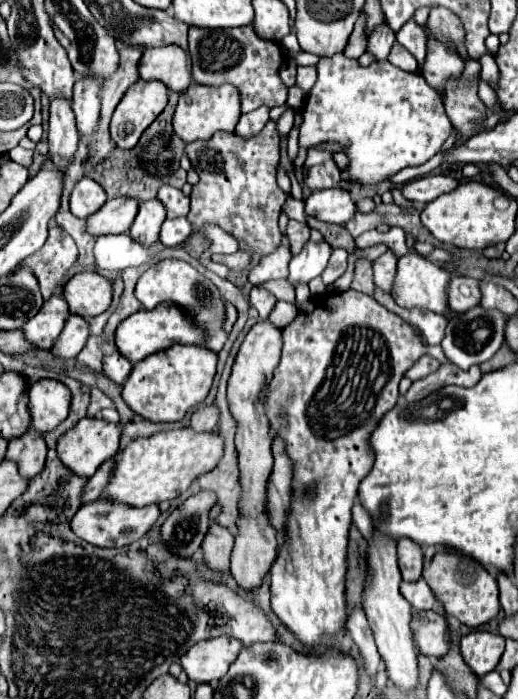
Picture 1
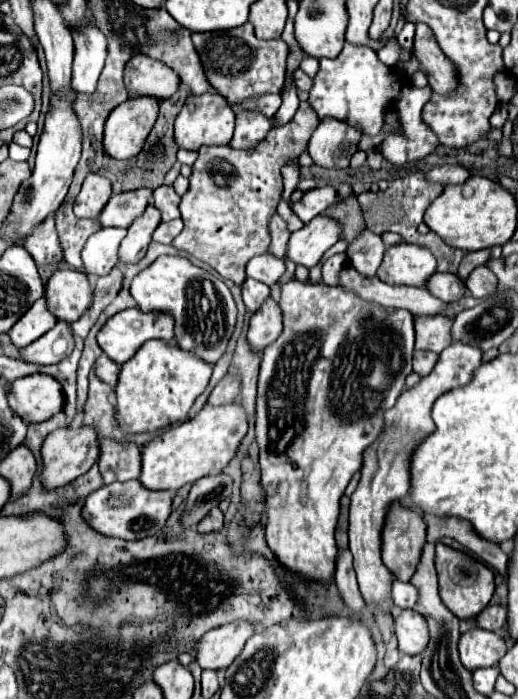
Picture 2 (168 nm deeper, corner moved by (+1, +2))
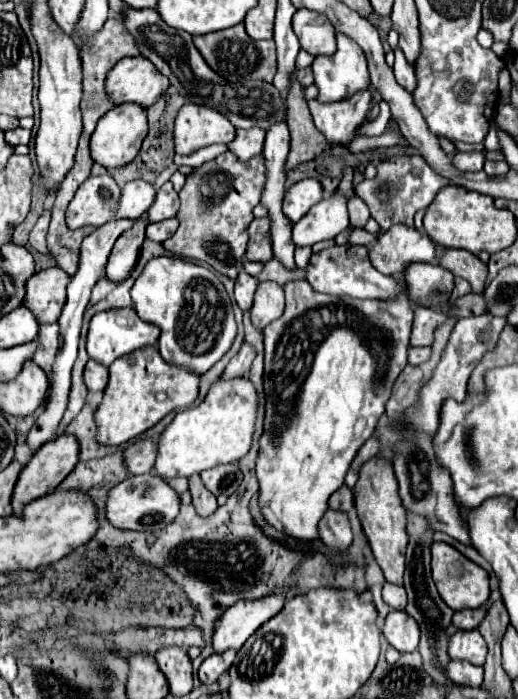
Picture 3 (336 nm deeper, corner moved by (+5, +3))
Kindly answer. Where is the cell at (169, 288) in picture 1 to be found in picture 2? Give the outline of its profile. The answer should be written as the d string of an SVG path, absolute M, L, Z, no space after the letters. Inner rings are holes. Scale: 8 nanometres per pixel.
M163 255L159 257L155 263L151 263L147 269L143 269L131 283L131 295L137 301L141 311L169 311L175 319L175 343L185 349L185 351L195 351L195 355L207 363L217 363L219 357L225 353L227 341L233 333L235 327L235 319L237 319L237 307L235 301L231 297L231 291L227 289L227 285L211 275L205 269L195 267L189 259L185 257L169 257Z

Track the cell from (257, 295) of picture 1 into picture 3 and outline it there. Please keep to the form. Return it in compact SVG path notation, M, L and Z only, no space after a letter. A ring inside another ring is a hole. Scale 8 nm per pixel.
M239 272L237 280L235 280L235 300L237 300L237 306L241 310L249 310L253 306L253 294L257 290L257 278L249 276L247 272Z

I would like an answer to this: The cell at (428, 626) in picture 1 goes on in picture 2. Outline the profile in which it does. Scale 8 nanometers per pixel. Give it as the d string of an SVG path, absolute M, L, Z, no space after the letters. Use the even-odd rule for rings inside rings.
M407 609L395 617L395 635L399 639L399 651L407 655L419 655L429 643L427 621L421 613Z

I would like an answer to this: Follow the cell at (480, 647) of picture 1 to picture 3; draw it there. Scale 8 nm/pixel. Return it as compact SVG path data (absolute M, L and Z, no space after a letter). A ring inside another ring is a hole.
M457 630L451 636L449 658L459 658L459 660L467 660L475 666L483 666L485 656L487 656L487 644L485 644L483 636L479 634L479 630L469 630L469 632Z

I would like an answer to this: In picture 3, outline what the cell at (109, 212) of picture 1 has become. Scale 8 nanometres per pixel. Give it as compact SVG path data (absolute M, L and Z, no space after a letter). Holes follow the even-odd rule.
M133 180L131 184L125 184L121 192L121 200L119 200L119 210L115 216L137 220L151 208L153 202L155 202L153 184L145 180Z

